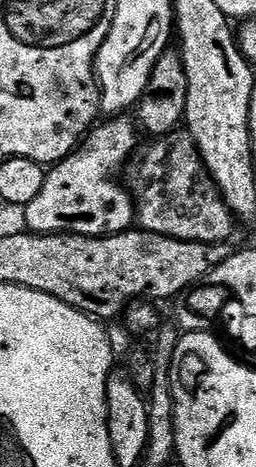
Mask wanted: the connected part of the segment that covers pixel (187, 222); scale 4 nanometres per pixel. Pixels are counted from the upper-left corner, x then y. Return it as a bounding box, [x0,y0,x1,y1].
[131,130,235,243]

